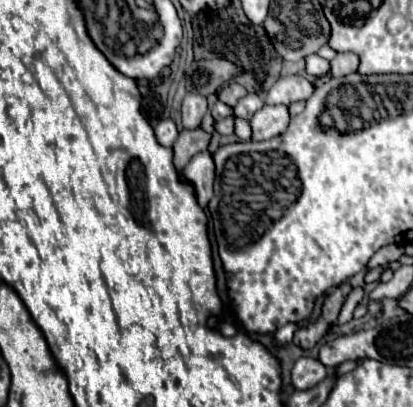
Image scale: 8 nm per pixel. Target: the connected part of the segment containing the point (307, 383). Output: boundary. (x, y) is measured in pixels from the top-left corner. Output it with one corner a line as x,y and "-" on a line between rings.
300,357
292,369
292,385
294,389
310,389
318,385
328,375
328,369
312,357

